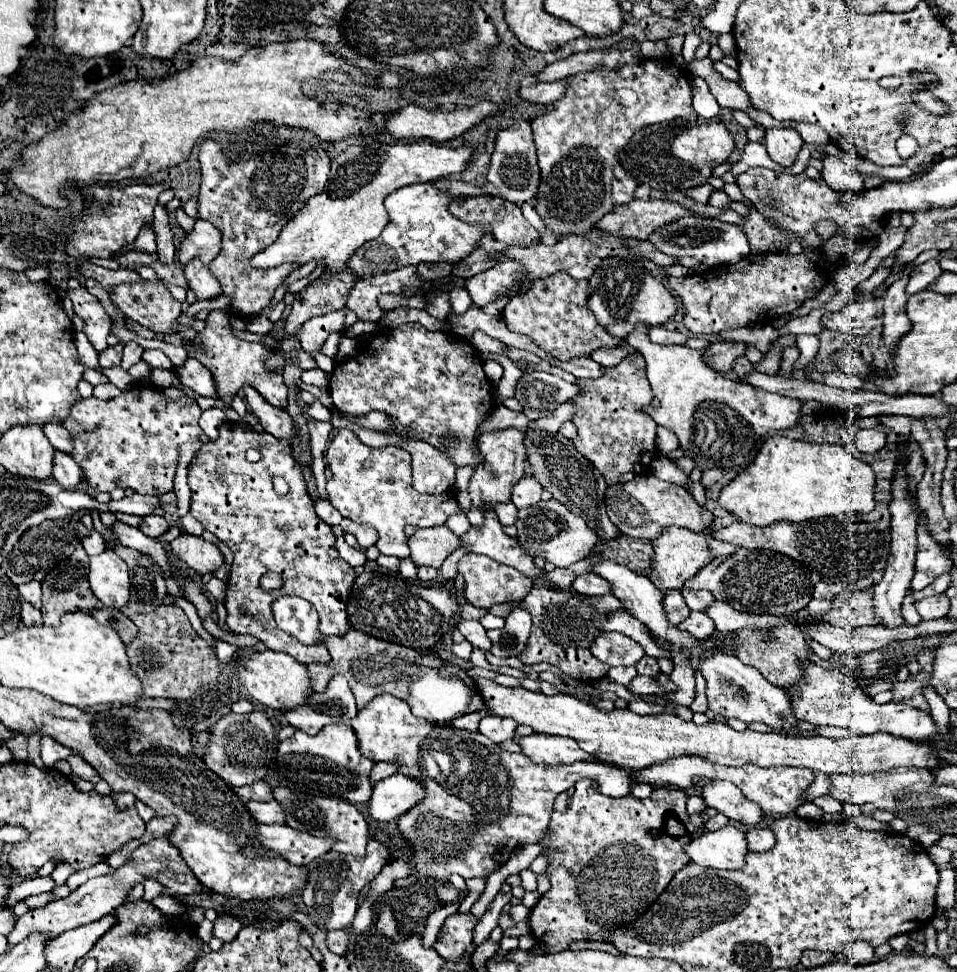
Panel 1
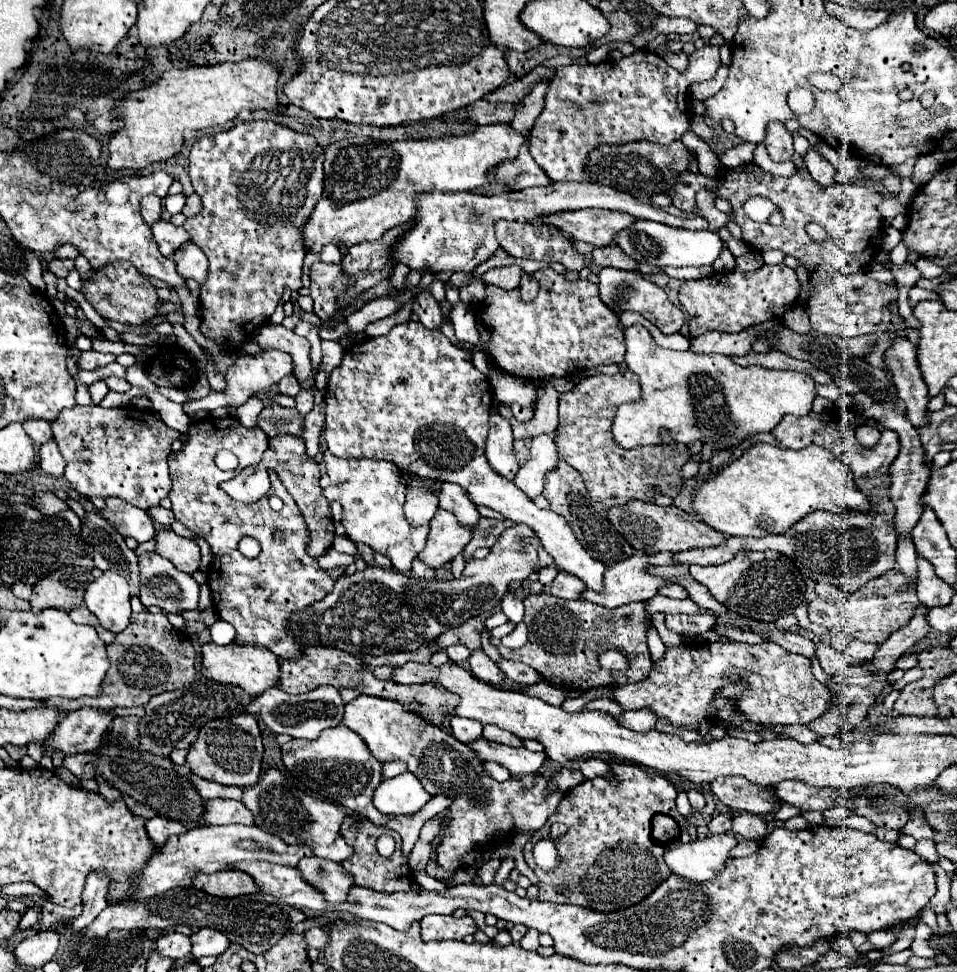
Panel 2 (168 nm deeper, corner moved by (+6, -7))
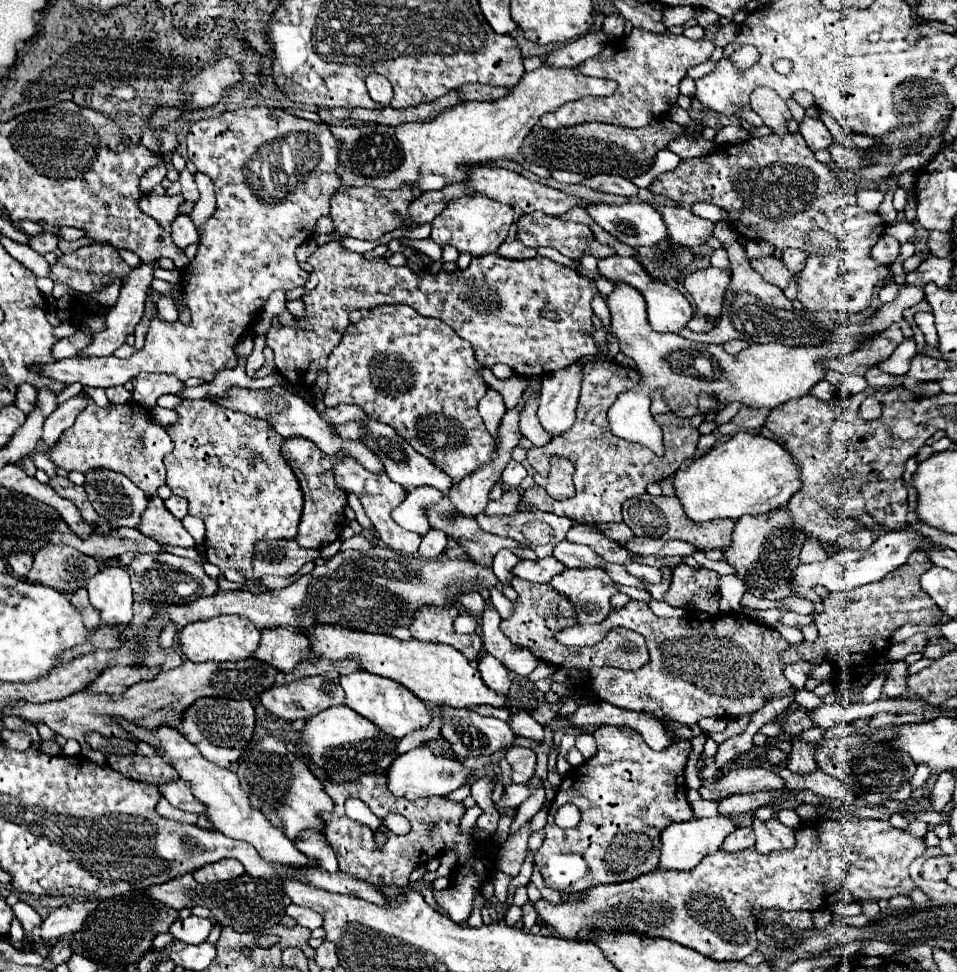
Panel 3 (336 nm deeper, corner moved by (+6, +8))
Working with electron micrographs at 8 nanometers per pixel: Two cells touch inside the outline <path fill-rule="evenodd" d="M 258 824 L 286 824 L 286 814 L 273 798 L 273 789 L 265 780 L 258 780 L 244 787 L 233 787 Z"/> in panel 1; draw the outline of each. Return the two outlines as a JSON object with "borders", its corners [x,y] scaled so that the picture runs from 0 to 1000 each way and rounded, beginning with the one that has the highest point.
{"borders":[[[[270,802],[255,810],[243,810],[253,823],[258,825],[262,823],[266,824],[283,824],[285,821],[285,812],[277,802]]],[[[286,821],[278,825],[262,823],[256,825],[256,828],[259,834],[261,834],[262,841],[265,841],[270,848],[299,848],[299,837]]]]}

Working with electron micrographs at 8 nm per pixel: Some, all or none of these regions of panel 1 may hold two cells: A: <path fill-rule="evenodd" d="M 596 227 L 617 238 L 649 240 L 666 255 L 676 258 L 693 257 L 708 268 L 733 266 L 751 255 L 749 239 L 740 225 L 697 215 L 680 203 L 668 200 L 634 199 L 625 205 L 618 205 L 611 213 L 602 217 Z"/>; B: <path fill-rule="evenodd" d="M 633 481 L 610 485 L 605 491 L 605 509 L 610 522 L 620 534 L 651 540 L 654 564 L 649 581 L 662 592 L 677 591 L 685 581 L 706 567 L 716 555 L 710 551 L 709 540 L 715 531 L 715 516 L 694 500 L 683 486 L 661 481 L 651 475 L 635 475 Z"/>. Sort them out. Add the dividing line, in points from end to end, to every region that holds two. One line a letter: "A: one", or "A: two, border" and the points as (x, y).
A: two, border (697, 215), (683, 216), (659, 226), (649, 235), (649, 239)
B: two, border (712, 526), (710, 525), (701, 531), (694, 531), (681, 526), (670, 525), (651, 540)

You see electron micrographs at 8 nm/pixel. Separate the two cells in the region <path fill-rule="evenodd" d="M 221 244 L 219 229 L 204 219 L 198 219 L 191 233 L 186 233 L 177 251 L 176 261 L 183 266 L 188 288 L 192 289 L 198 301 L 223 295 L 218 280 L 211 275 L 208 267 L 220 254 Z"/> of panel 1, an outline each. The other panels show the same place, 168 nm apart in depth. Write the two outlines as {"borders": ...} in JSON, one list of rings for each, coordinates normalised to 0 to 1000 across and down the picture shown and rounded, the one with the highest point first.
{"borders":[[[[213,225],[204,226],[200,240],[194,240],[185,258],[185,270],[190,274],[199,269],[211,267],[217,274],[231,258],[232,243],[227,234]]],[[[201,267],[196,273],[191,274],[192,283],[195,287],[196,296],[201,297],[205,309],[226,308],[233,303],[232,296],[218,278],[218,275],[211,271],[211,267]]]]}

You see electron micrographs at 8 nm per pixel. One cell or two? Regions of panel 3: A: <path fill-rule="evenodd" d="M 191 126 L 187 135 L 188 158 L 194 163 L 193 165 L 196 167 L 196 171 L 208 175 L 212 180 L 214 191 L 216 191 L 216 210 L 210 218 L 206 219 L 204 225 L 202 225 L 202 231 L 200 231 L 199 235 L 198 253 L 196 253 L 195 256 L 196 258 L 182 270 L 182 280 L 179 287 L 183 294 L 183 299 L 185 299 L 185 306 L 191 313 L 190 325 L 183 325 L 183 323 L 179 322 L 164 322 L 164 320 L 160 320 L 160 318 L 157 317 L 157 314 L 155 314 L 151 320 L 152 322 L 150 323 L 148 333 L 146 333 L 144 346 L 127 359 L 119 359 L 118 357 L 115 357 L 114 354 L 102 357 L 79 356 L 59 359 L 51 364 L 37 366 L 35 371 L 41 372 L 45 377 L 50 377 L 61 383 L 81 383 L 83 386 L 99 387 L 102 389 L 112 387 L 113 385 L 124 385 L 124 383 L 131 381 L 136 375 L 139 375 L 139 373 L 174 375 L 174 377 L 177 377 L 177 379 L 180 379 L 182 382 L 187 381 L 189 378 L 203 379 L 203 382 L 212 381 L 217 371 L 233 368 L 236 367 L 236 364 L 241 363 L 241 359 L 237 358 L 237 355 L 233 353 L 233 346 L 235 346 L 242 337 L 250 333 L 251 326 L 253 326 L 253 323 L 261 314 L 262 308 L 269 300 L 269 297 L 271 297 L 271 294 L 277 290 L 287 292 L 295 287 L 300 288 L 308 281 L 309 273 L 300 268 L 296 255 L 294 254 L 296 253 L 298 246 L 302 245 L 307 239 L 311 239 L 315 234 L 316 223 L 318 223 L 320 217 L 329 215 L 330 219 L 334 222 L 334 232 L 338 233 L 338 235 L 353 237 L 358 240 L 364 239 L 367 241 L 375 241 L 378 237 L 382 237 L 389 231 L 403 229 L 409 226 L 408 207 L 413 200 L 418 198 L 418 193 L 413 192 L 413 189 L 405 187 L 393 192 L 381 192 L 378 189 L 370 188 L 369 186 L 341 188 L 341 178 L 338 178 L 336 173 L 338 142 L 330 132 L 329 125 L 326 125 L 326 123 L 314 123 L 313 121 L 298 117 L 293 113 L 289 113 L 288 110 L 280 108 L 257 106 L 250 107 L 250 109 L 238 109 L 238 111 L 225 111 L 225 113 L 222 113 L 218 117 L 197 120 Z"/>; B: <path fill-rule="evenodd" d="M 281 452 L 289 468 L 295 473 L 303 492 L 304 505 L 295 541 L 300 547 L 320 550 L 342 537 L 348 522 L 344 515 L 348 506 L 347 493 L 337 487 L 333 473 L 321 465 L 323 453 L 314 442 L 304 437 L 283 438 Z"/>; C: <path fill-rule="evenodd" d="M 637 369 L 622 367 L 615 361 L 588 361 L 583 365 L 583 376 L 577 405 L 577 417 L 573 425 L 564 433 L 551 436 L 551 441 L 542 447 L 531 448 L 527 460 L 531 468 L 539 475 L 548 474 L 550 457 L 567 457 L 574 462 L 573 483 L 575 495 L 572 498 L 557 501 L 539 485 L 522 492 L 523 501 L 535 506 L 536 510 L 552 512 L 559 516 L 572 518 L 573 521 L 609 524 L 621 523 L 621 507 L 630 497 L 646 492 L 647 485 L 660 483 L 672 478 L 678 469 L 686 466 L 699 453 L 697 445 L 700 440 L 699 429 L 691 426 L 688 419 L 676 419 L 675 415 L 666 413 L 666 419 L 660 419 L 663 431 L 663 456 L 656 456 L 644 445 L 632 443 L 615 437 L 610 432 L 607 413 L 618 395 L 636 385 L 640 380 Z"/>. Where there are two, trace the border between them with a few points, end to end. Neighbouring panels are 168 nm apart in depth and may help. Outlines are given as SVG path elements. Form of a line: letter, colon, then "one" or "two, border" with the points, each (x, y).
A: two, border (340, 188), (329, 198), (329, 214)
B: one
C: one

